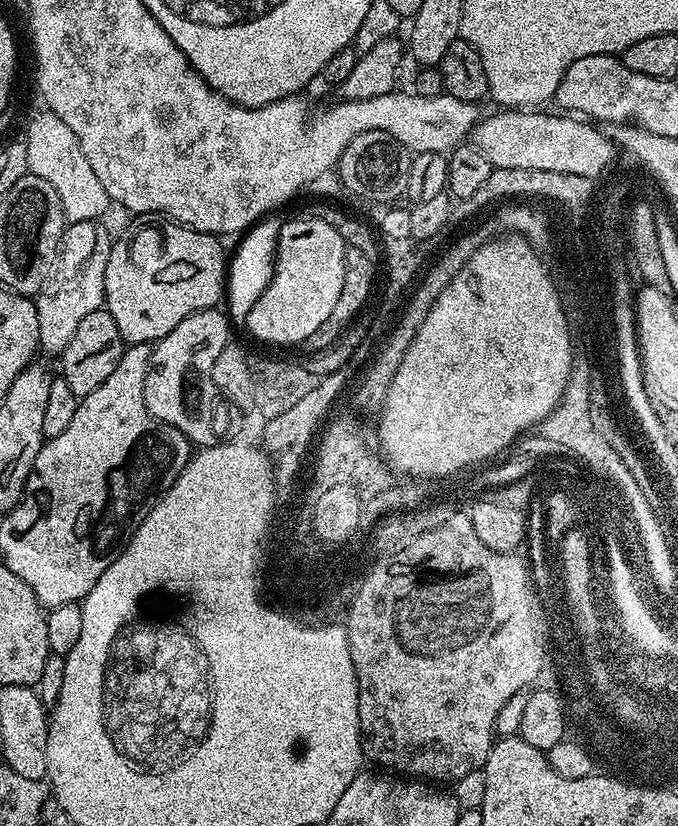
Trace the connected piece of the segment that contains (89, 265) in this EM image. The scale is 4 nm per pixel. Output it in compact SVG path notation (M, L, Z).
M87 220L77 224L69 223L64 229L60 243L60 254L56 258L56 269L46 286L35 297L38 310L38 338L40 352L55 357L70 346L74 330L82 323L82 318L94 310L105 307L104 283L106 282L106 262L110 262L113 237L103 228L103 223Z

